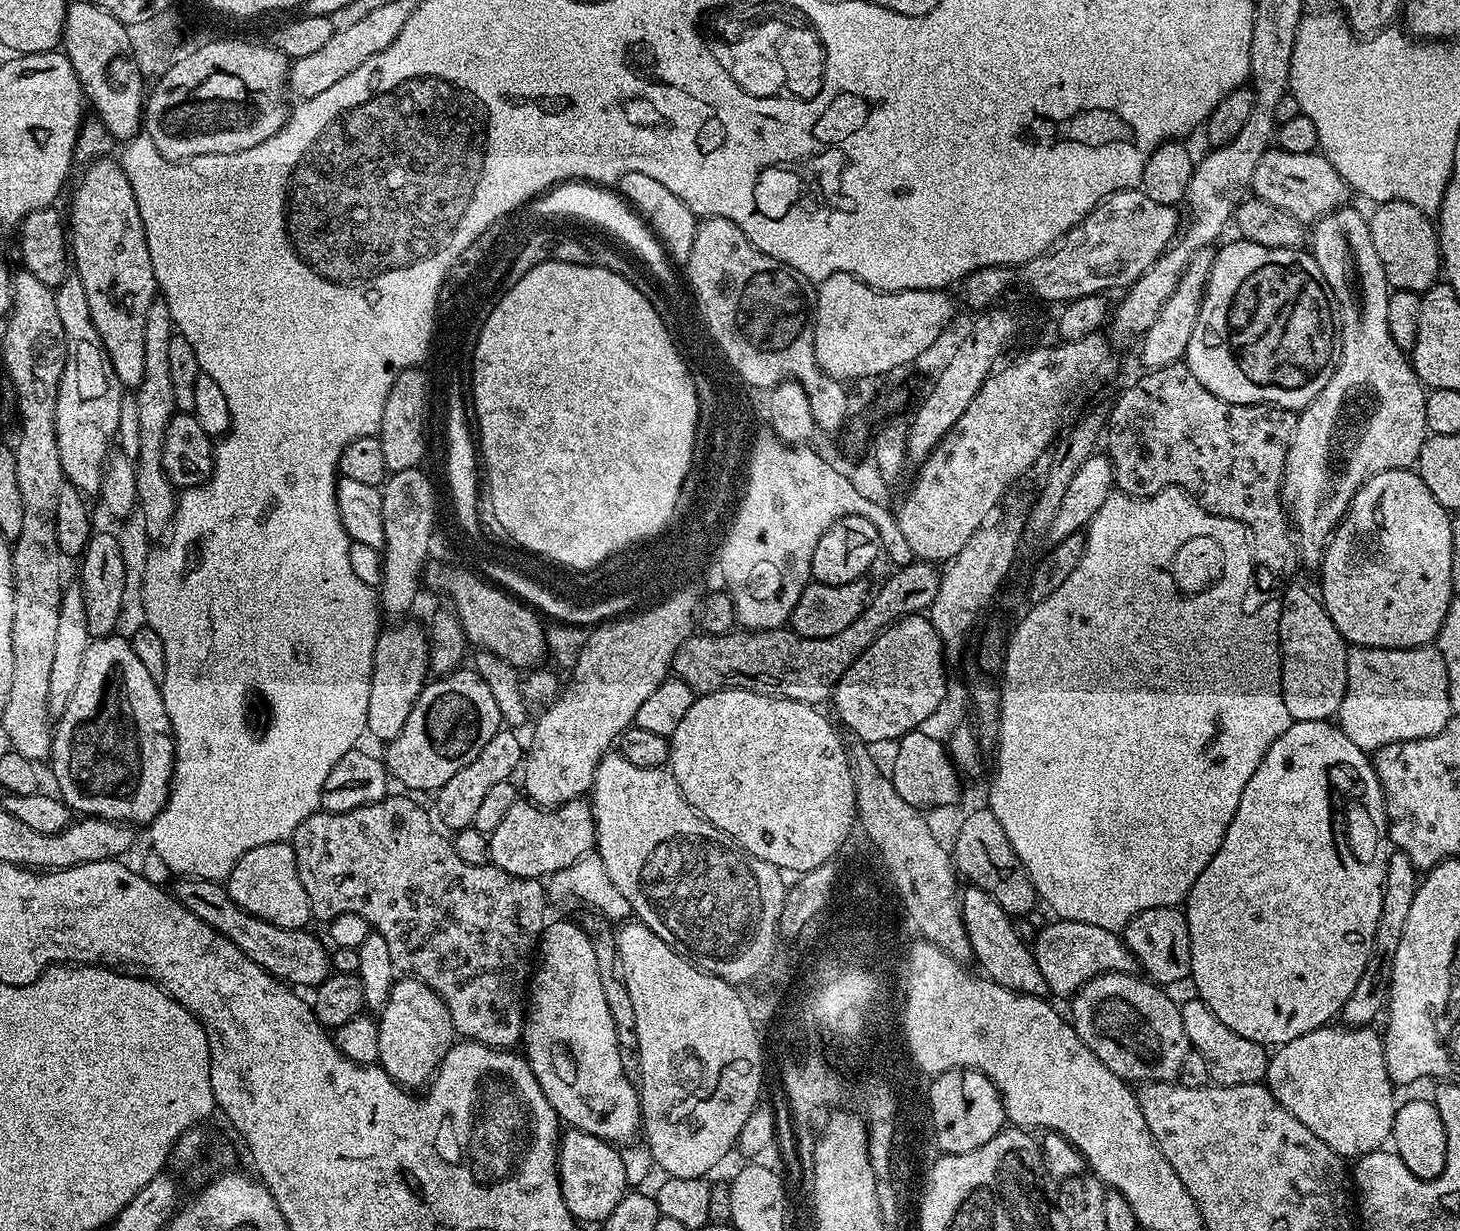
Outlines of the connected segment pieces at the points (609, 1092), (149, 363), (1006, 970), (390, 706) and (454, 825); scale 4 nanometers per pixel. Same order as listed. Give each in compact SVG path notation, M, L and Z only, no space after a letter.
M556 920L552 924L551 921L540 934L538 959L526 996L522 1055L534 1078L538 1078L542 1094L546 1094L550 1106L554 1106L556 1115L568 1128L594 1134L617 1146L627 1145L637 1139L635 1136L642 1128L640 1093L633 1077L631 1080L624 1073L625 1057L614 1030L614 1018L610 1018L610 1006L606 1006L606 994L602 994L602 978L594 958L594 946L579 923Z
M158 298L150 306L150 314L146 316L146 374L142 374L142 382L135 389L138 402L139 429L141 431L140 456L134 460L136 465L136 503L139 515L144 515L144 528L152 536L167 537L172 520L176 517L177 489L168 481L166 470L162 466L164 457L164 435L166 426L170 426L170 418L176 415L178 409L174 402L174 385L170 379L170 338L174 335L170 310L162 298Z
M975 886L965 889L960 898L960 916L964 919L975 963L978 962L984 967L983 975L1015 992L1047 997L1049 990L1046 978L1042 978L1042 970L1038 970L1033 949L1016 933L1013 917L1009 916L1006 910L1002 910L1002 906L998 906L998 902L994 902L994 898L986 894L986 890Z
M404 624L393 632L381 631L376 637L372 659L370 706L366 706L367 735L381 742L396 738L429 676L428 637L423 627Z
M515 731L496 732L494 738L490 738L490 742L486 742L482 754L478 754L478 758L474 758L474 762L470 762L470 766L462 766L462 770L458 770L458 774L454 774L454 778L450 778L450 782L446 782L435 793L436 812L434 811L434 816L445 829L459 830L472 827L474 814L478 814L478 806L482 803L486 790L490 790L490 786L494 786L494 782L509 779L513 775L511 772L515 768L517 771L521 767L526 748L522 740L520 744L519 738L512 732Z

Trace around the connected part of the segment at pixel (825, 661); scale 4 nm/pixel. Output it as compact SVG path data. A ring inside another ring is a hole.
M914 562L905 568L896 568L893 573L893 576L877 592L875 589L874 595L864 606L864 613L850 627L838 634L827 636L824 640L806 638L799 636L788 626L759 630L733 630L721 636L707 634L695 636L692 634L684 639L676 649L672 659L672 672L682 682L689 684L693 693L696 694L717 692L723 688L745 688L763 696L781 696L803 704L823 705L823 700L827 696L829 699L835 693L836 684L842 678L842 674L846 674L846 670L850 670L852 663L879 638L881 632L889 624L901 620L903 616L924 614L931 609L940 585L940 572L937 565Z

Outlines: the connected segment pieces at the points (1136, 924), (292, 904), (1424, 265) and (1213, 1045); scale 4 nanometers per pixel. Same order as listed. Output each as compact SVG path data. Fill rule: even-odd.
M1179 907L1142 910L1142 914L1135 916L1122 929L1122 935L1147 979L1161 986L1169 986L1168 984L1176 984L1179 980L1187 981L1191 977L1188 918Z
M291 843L254 846L254 850L246 850L230 870L226 887L230 898L234 898L242 910L274 926L303 929L307 925L304 923L313 919L312 904L306 898L306 890L302 890Z
M1391 200L1376 204L1373 209L1372 216L1370 212L1367 217L1370 242L1374 242L1389 289L1423 293L1436 285L1442 276L1437 225L1418 206L1410 206L1410 202Z
M1199 998L1191 999L1180 1004L1182 1027L1186 1030L1189 1045L1202 1054L1202 1058L1206 1058L1212 1083L1222 1088L1261 1083L1268 1074L1269 1049L1258 1042L1250 1042L1250 1038L1242 1038L1242 1034L1234 1034L1230 1026L1218 1022L1218 1018L1210 1010L1210 1006L1206 1006L1206 1002Z

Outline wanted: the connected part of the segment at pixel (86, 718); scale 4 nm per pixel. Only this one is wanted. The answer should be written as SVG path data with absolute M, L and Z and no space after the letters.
M120 634L102 636L93 639L86 650L86 659L82 662L82 675L78 677L78 687L75 688L66 710L59 713L54 724L52 734L52 754L50 765L52 764L52 776L56 779L55 791L61 800L68 805L73 813L84 816L98 816L102 820L114 820L123 822L129 826L136 824L151 825L152 820L163 810L165 802L168 801L168 790L172 786L172 768L176 765L176 743L172 737L172 727L170 718L166 714L166 706L162 702L160 685L154 678L150 678L150 673L146 671L146 666L142 666L142 661L138 659L138 654L134 654L131 639L120 637Z

